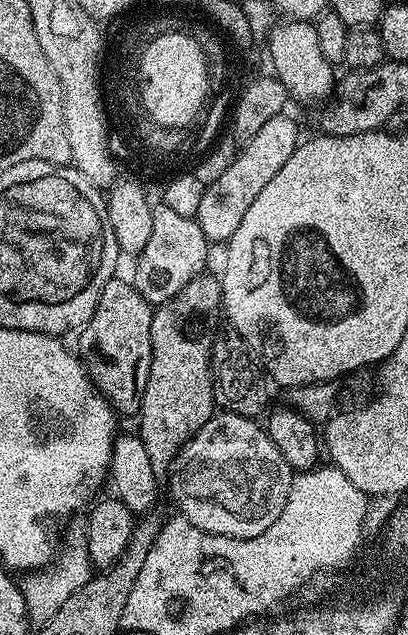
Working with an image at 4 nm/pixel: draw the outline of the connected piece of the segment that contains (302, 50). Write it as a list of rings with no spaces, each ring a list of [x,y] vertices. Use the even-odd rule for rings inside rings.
[[[279,20],[271,30],[271,35],[267,38],[267,50],[271,53],[271,66],[275,69],[274,77],[278,82],[285,84],[288,95],[299,102],[319,102],[323,104],[330,99],[337,81],[336,67],[329,60],[325,60],[325,55],[321,53],[321,44],[317,44],[317,32],[314,25],[307,20]]]

